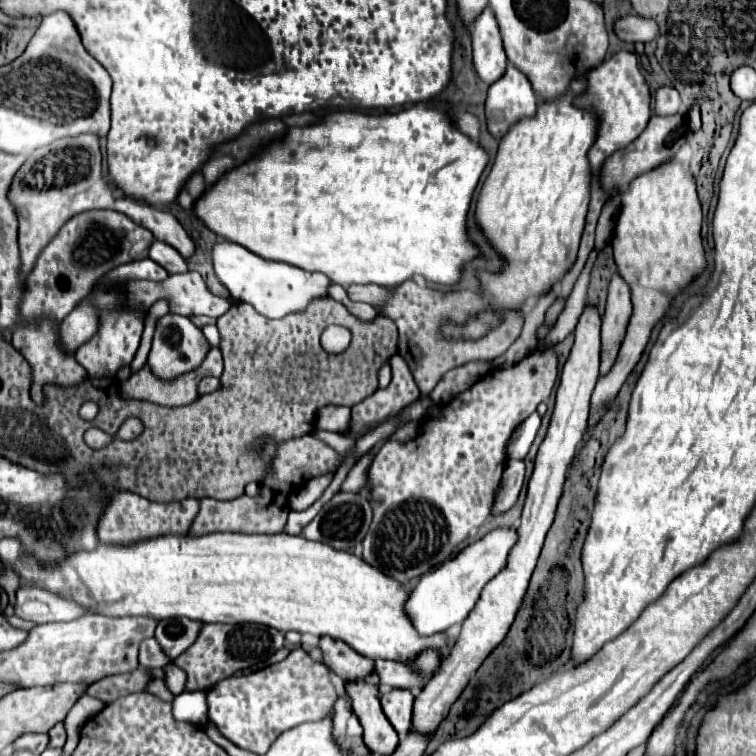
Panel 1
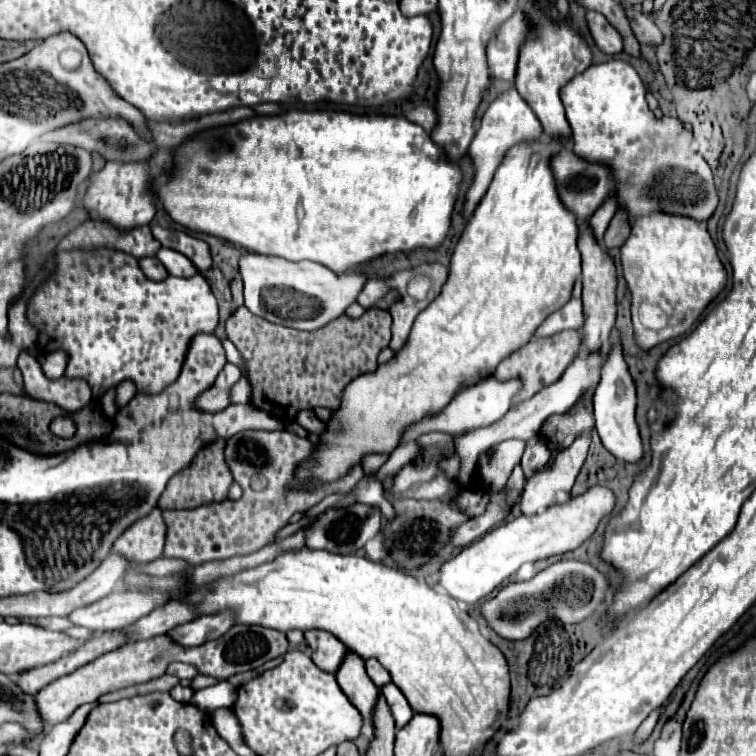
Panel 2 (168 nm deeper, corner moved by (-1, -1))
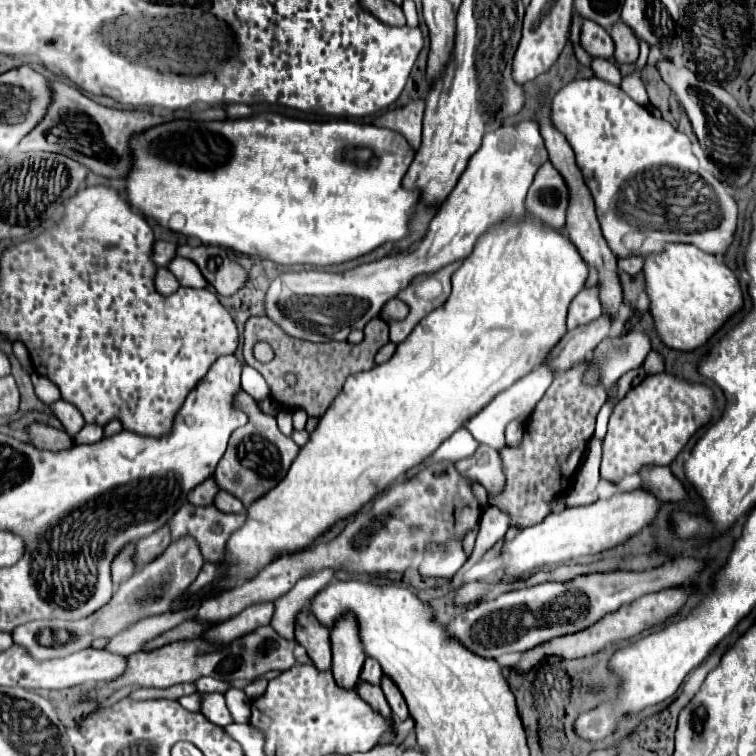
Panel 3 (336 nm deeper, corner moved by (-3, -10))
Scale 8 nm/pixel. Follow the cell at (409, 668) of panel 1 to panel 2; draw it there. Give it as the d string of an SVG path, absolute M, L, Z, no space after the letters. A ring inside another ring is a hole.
M368 659L368 661L366 661L366 673L370 675L370 679L372 679L372 683L374 683L376 687L384 687L386 683L390 683L388 671L386 671L376 659Z

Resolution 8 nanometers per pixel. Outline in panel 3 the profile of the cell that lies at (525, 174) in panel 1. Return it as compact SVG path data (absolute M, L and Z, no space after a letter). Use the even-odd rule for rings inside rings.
M528 212L524 218L510 218L492 226L478 238L472 254L464 258L462 266L452 274L450 298L398 344L388 362L346 380L344 390L310 434L310 442L300 448L286 478L248 506L246 524L230 536L226 562L230 562L232 568L222 588L250 580L280 554L306 548L316 536L328 530L334 520L356 514L408 468L426 460L472 412L484 408L488 400L544 362L544 356L566 334L568 306L588 278L588 266L574 244L564 234L546 228L542 220Z

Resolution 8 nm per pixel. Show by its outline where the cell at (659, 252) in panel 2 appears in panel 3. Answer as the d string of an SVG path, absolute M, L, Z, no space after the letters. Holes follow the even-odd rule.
M664 244L662 252L644 256L644 284L650 300L650 314L660 340L674 350L694 350L702 346L724 322L742 306L742 290L734 272L714 254L706 254L692 244Z

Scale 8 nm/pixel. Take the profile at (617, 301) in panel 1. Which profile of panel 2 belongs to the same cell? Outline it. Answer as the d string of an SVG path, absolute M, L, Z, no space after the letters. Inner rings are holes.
M614 337L614 343L606 353L606 363L602 367L602 381L594 391L594 415L596 415L596 431L604 447L620 461L640 463L644 457L644 447L636 425L636 387L628 373L628 365L622 357L622 345L618 337Z

